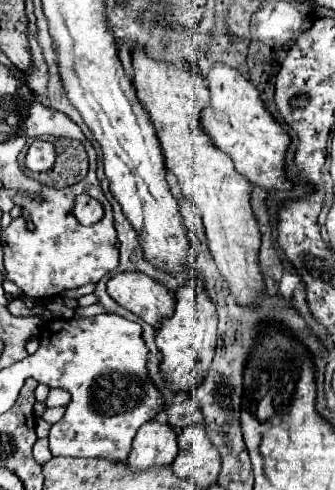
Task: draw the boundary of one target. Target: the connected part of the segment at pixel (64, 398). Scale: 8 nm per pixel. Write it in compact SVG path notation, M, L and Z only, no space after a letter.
M51 388L49 396L47 396L47 406L55 408L55 406L67 406L69 404L69 394L67 390L61 388Z

